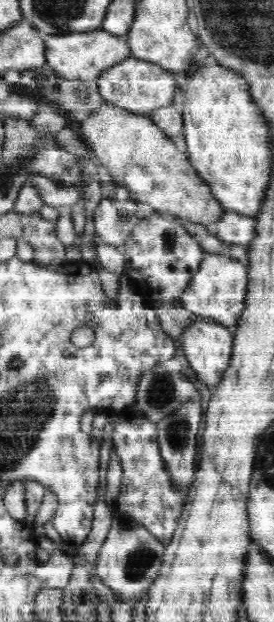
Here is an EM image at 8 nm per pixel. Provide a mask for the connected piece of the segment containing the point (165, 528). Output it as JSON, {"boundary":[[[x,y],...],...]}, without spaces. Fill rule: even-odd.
{"boundary":[[[128,414],[126,421],[113,427],[113,448],[120,459],[123,470],[122,487],[113,503],[115,511],[127,514],[149,530],[166,546],[178,526],[187,494],[175,490],[167,474],[157,441],[157,424],[148,418],[138,418]]]}

